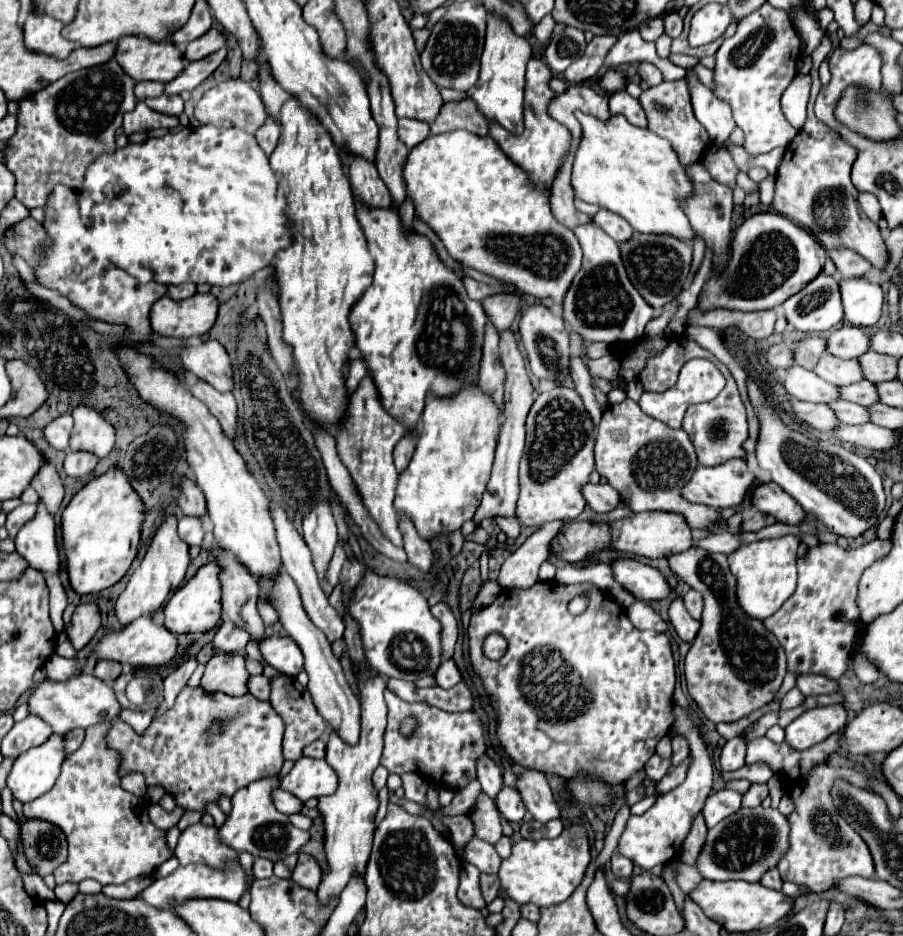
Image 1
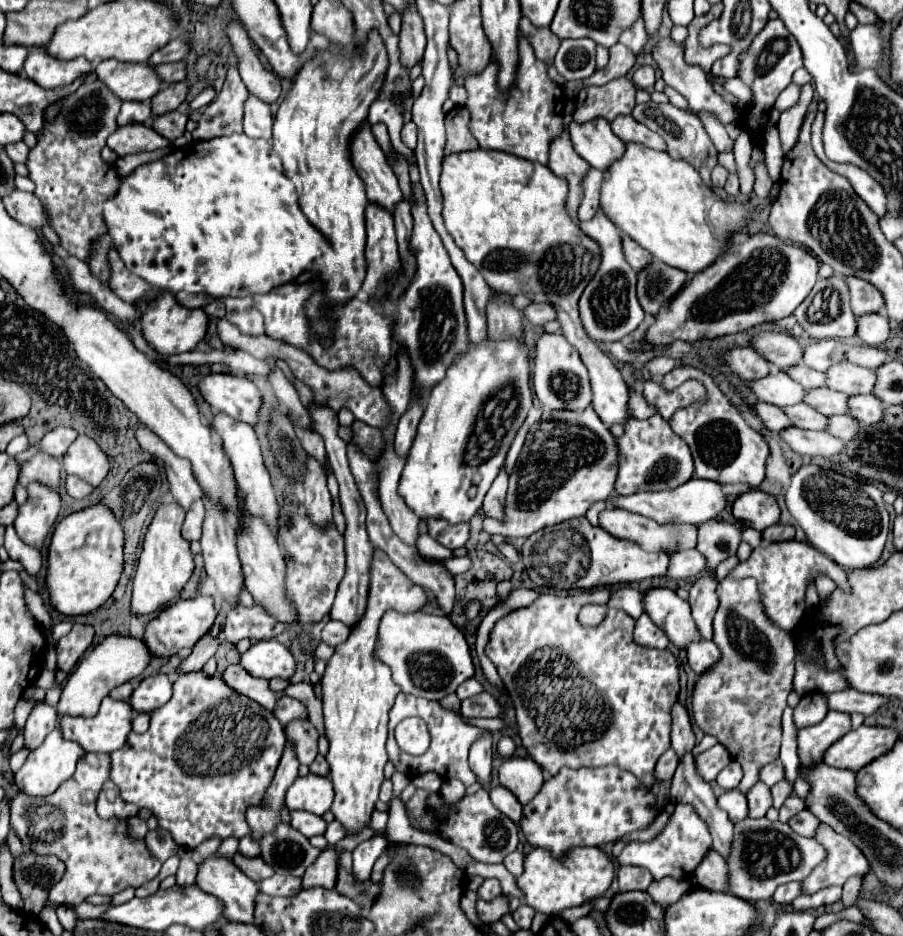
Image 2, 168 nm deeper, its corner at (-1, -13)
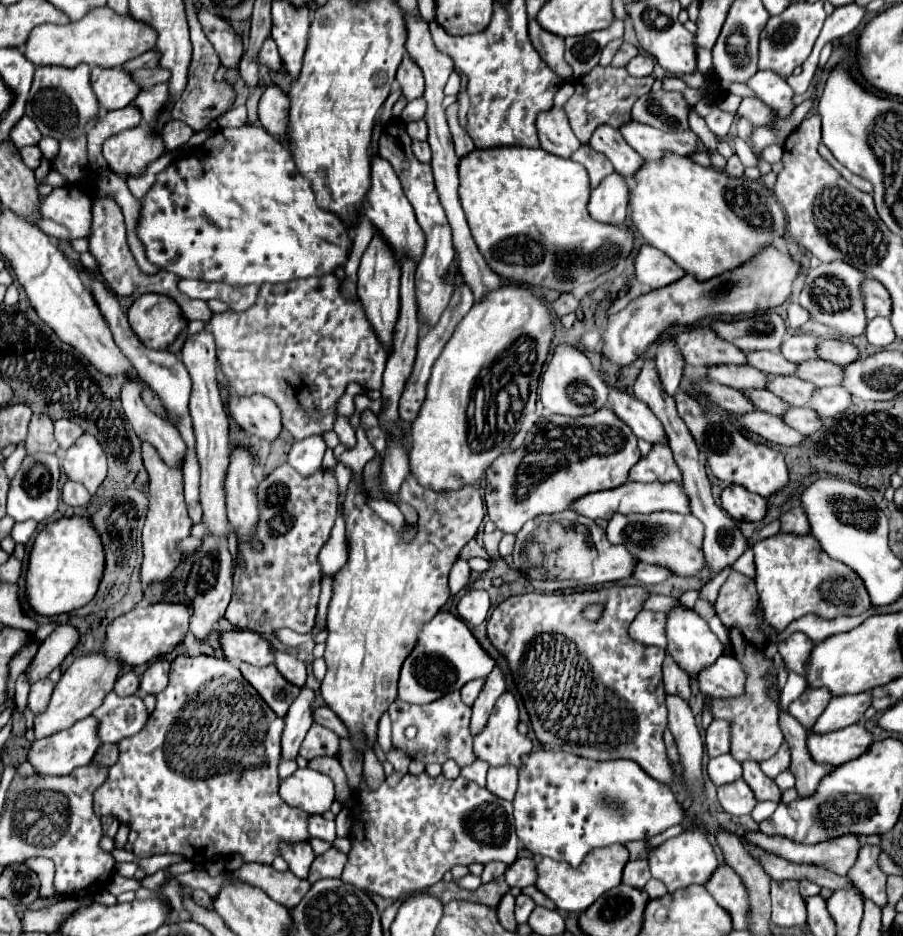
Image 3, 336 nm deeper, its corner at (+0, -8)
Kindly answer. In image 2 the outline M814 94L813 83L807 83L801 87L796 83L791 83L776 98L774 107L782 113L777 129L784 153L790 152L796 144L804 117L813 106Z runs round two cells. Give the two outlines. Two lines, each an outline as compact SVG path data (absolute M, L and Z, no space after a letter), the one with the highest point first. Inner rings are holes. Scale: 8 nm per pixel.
M791 83L775 100L774 107L779 111L788 110L798 102L801 93L801 87L796 83Z
M813 83L804 84L804 86L801 86L798 102L788 110L781 111L782 115L777 123L777 129L779 130L780 140L782 141L781 147L784 153L790 152L796 144L804 117L810 107L813 106L814 94L815 87Z

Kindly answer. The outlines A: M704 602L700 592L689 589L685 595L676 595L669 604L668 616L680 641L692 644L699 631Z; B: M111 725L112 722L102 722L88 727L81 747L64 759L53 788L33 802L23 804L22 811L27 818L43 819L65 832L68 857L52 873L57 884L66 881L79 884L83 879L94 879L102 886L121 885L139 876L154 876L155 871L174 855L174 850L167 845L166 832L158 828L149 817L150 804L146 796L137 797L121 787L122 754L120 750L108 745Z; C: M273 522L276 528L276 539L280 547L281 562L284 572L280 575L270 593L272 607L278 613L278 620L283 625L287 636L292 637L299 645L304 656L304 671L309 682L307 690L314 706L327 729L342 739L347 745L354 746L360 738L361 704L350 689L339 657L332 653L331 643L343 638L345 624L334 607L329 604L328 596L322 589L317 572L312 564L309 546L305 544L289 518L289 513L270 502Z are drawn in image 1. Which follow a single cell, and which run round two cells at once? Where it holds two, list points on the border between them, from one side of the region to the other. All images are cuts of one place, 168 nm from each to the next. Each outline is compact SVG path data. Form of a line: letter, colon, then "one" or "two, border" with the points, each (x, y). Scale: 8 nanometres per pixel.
A: two, border (682, 597), (686, 610), (699, 621)
B: one
C: two, border (284, 572), (294, 582), (302, 609), (309, 621), (330, 643)

